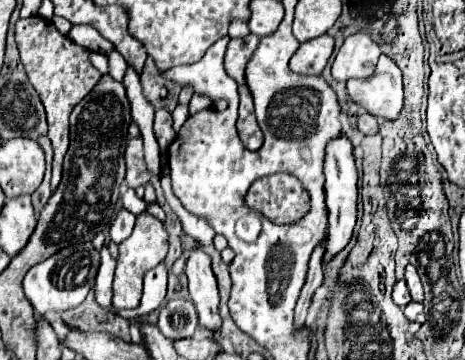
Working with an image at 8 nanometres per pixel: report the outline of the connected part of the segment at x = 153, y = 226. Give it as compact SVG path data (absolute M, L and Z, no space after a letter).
M142 212L136 218L136 226L134 226L132 236L128 240L124 240L118 248L120 248L120 256L118 256L116 276L114 276L112 306L116 306L116 308L138 308L140 298L142 298L142 278L144 278L144 274L166 258L168 232L164 230L164 226L158 218L154 218L148 212Z

